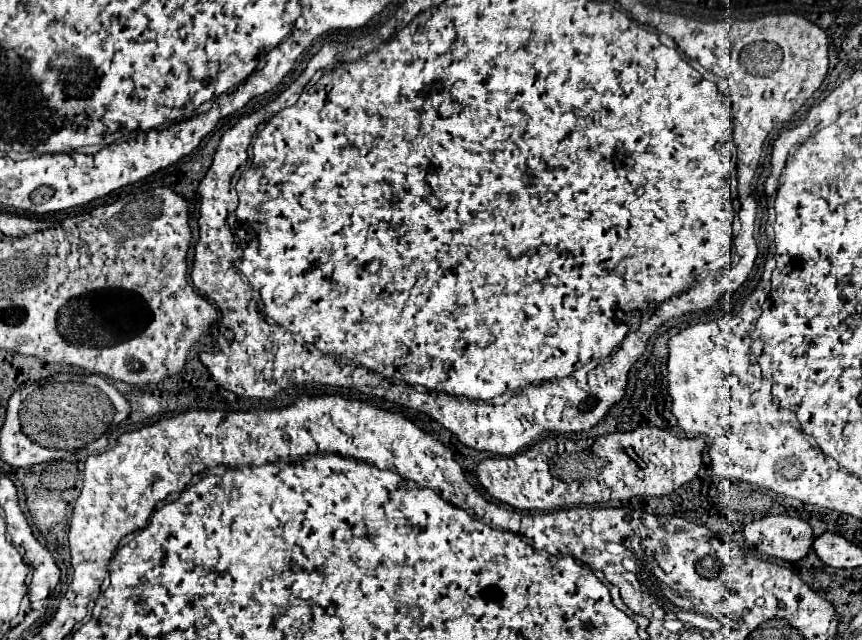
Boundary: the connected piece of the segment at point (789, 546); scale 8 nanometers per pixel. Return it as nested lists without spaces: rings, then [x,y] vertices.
[[[767,515],[763,519],[757,519],[743,529],[745,541],[749,547],[755,547],[761,555],[769,557],[779,557],[785,561],[799,561],[803,559],[811,545],[813,545],[813,529],[807,521],[799,517],[789,517],[789,515]]]

